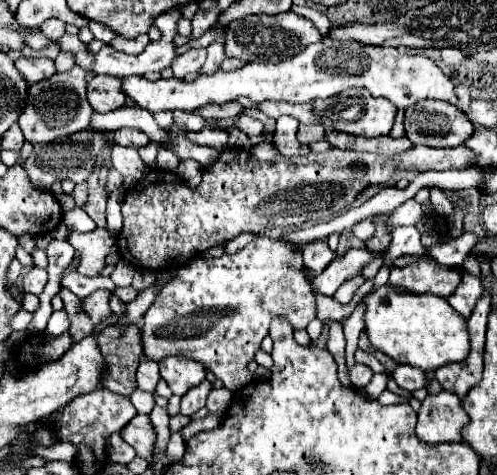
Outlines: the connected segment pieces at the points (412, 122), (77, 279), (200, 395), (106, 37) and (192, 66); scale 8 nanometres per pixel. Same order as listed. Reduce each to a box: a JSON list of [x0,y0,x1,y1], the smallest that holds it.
[[405,101,475,147],[61,265,116,298],[181,381,211,417],[89,21,113,43],[171,49,207,77]]

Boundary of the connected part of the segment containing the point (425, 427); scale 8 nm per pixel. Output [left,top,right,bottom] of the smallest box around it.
[417,391,467,443]

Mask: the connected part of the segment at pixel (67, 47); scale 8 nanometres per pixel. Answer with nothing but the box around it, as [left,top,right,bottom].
[59,35,81,55]

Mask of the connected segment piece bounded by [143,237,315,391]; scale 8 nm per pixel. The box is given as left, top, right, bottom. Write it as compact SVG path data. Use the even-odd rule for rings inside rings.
M257 237L235 255L191 259L143 317L145 355L155 361L169 355L191 357L211 369L229 391L243 389L253 381L247 363L269 335L273 317L285 317L295 331L315 319L315 297L303 275L301 255L303 245Z

